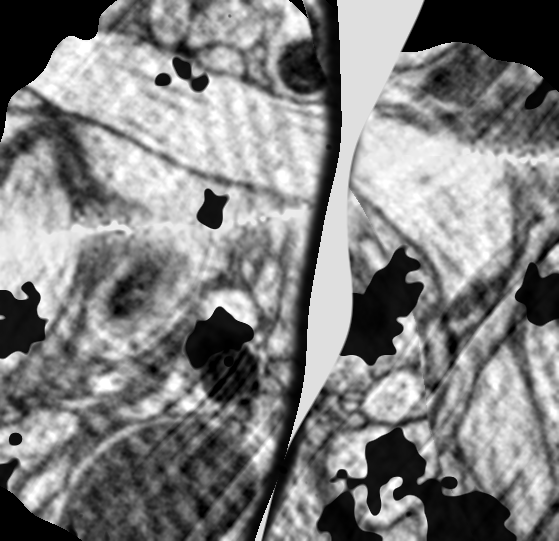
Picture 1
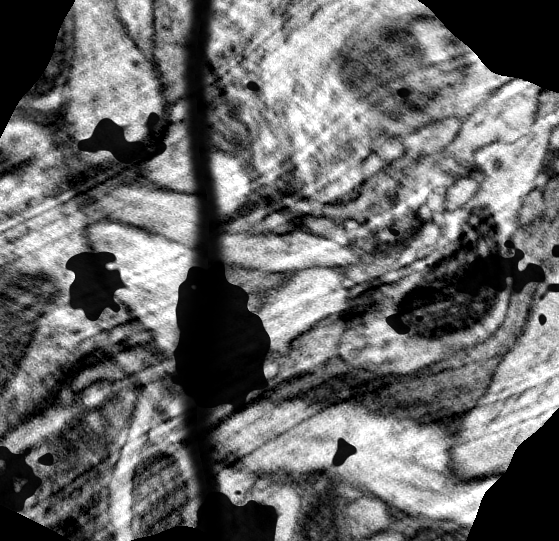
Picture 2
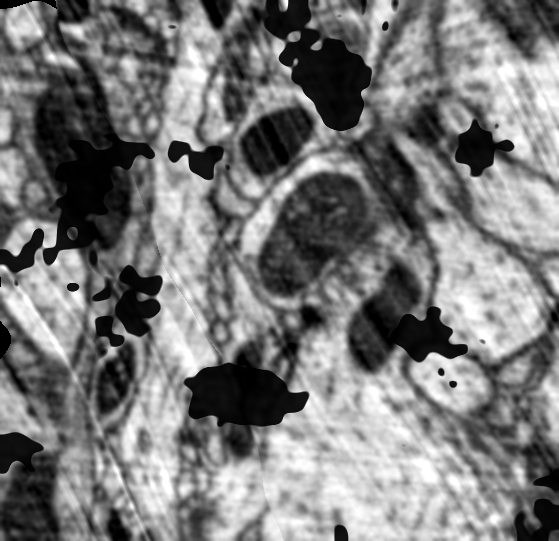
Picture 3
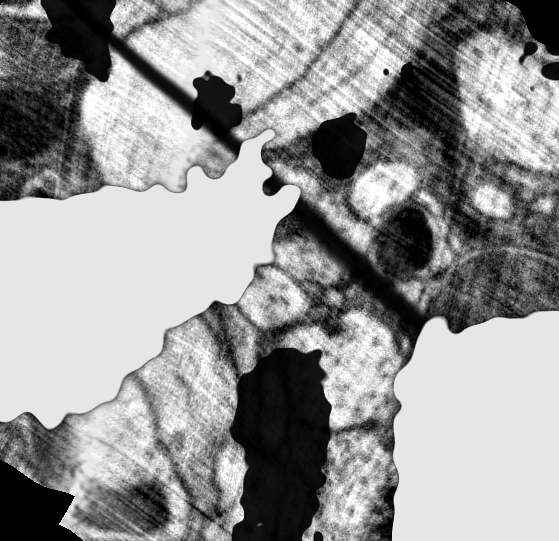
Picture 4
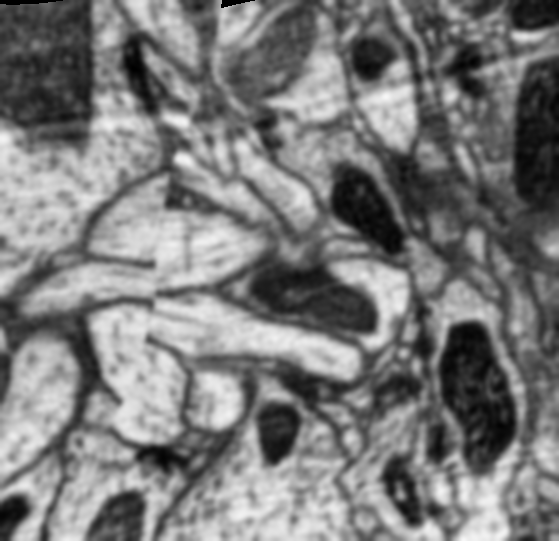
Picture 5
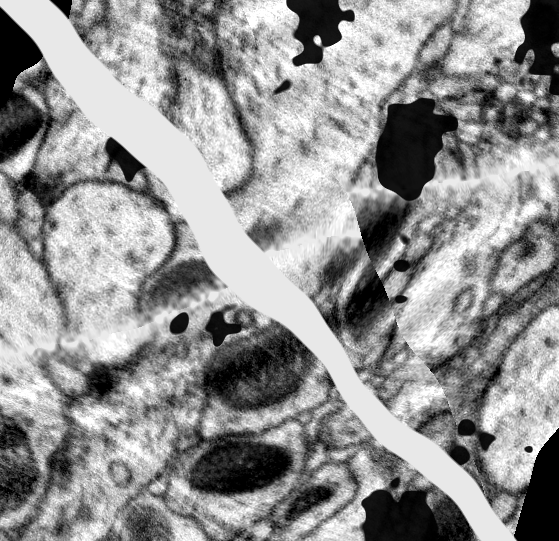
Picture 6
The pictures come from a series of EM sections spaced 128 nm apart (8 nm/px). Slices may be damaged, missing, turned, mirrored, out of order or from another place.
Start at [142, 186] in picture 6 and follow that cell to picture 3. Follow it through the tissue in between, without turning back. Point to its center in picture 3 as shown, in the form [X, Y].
[515, 372]

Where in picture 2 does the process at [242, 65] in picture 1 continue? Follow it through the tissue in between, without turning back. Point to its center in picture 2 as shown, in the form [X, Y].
[368, 516]

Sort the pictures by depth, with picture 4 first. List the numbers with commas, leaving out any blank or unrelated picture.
4, 1, 2, 5, 3, 6

